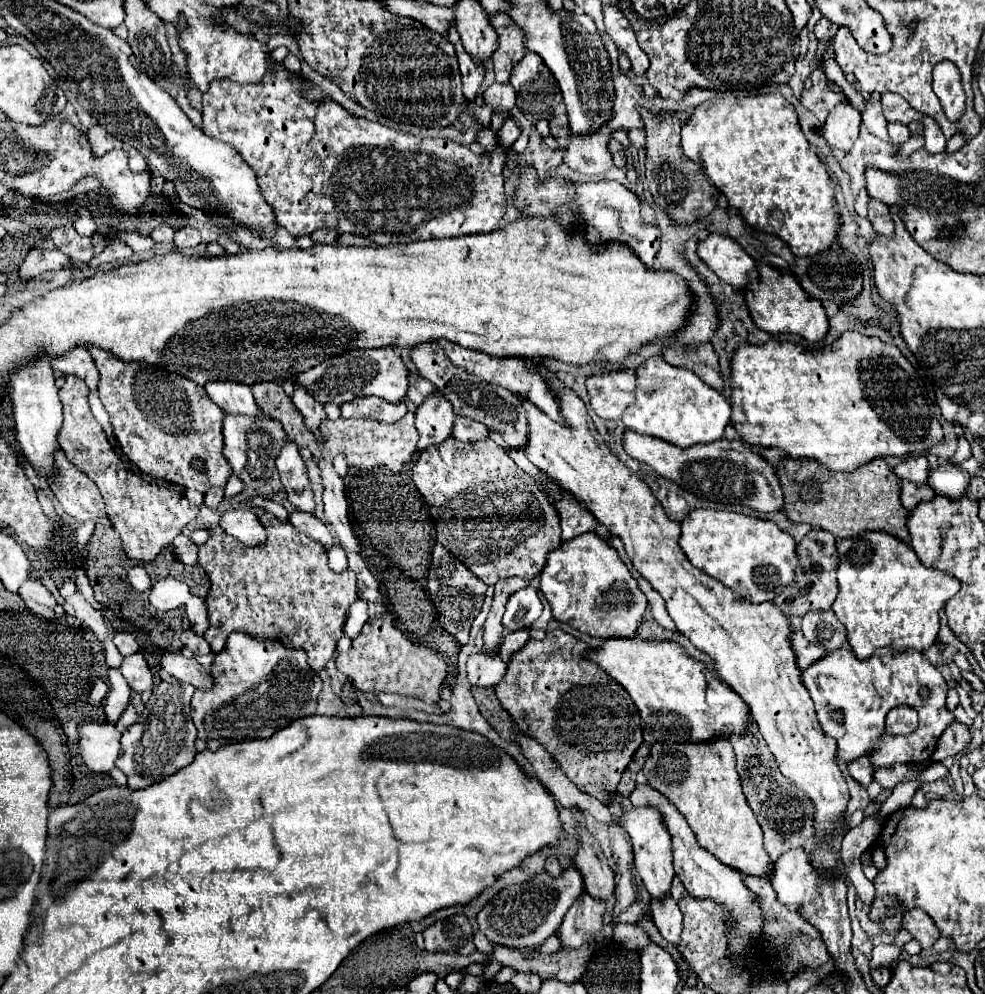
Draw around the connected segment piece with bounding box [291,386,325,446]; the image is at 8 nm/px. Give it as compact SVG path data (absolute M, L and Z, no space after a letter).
M297 386L295 388L295 394L293 394L293 404L295 408L299 410L299 414L303 416L303 424L305 428L315 436L315 440L323 446L323 434L319 430L319 424L325 420L325 410L323 410L323 404L319 404L305 388Z

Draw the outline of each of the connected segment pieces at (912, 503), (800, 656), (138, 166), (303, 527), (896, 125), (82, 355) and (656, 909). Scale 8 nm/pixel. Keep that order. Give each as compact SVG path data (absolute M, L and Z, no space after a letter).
M903 482L903 486L901 486L901 502L903 502L903 506L911 512L917 504L921 504L921 502L927 502L927 500L931 500L931 498L935 498L935 492L931 490L931 486L929 484L913 484L913 482Z
M797 630L793 636L791 636L791 644L793 644L793 650L797 654L797 664L799 668L807 668L811 666L815 660L827 656L827 652L823 652L823 648L819 648L817 644L811 644L805 640L805 636L801 634L801 630Z
M127 148L127 154L129 154L129 168L133 172L145 172L147 170L147 160L135 148Z
M295 510L289 514L291 524L295 524L301 532L305 532L307 536L313 536L317 542L321 542L325 548L333 546L333 536L329 532L329 528L325 526L325 522L321 522L315 514L307 514L301 510Z
M889 122L887 124L887 130L889 130L889 136L891 136L891 142L893 144L903 144L911 136L909 128L905 124L901 124L901 122Z
M73 348L71 352L65 352L63 356L57 356L51 360L51 366L59 374L73 374L85 380L89 390L97 390L99 384L99 372L93 364L91 354L85 348Z
M667 896L667 904L655 904L655 900L649 900L649 908L661 936L676 945L683 930L683 914L677 906L677 900L673 900L673 896Z

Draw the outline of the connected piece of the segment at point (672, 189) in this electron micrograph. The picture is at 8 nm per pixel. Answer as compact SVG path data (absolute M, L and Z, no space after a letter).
M637 106L641 112L645 132L647 132L647 158L645 158L645 176L649 184L649 192L657 206L661 206L669 216L677 222L695 222L703 216L707 216L715 206L719 192L717 188L707 180L707 174L703 172L701 164L695 164L693 160L687 160L681 148L681 126L685 120L681 120L673 112L661 112L653 114L645 110L643 106Z

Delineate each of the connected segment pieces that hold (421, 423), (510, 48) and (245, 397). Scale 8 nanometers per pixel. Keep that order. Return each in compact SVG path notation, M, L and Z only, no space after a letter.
M435 390L429 394L421 406L415 410L415 426L419 432L417 450L423 452L425 448L433 444L441 444L451 436L455 412L451 408L451 402L443 396L443 392Z
M505 12L495 14L491 26L499 34L499 48L493 54L495 78L497 82L509 82L511 68L527 54L527 48L523 44L523 28L519 28Z
M215 380L211 384L205 384L205 390L209 398L229 414L243 414L243 416L263 414L251 394L251 388L245 384Z

